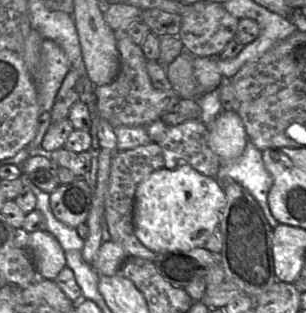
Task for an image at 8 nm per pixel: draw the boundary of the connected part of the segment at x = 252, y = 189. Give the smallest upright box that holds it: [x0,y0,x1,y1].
[216,139,280,227]

